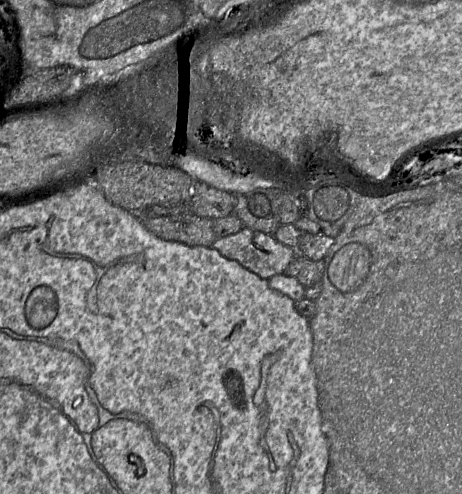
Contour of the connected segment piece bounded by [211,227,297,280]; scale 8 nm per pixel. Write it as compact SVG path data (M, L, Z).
M248 227L235 234L217 237L211 247L266 280L285 273L297 256L296 249L282 244L274 235Z

